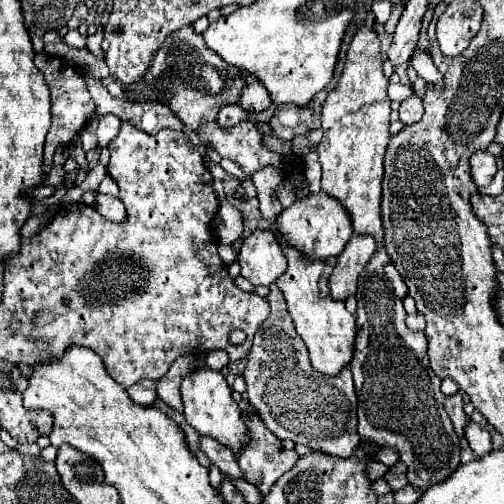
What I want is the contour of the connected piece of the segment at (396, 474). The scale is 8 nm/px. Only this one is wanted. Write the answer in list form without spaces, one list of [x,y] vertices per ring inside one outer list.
[[[397,463],[397,465],[389,467],[389,471],[383,475],[383,479],[389,483],[389,487],[391,487],[393,491],[397,491],[397,489],[403,489],[403,487],[407,485],[405,471],[407,471],[407,469],[405,469],[401,463]]]

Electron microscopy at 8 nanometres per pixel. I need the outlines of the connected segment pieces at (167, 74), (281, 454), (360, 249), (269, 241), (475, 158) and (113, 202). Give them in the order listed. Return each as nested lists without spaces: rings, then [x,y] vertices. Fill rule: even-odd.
[[[181,27],[159,47],[145,81],[129,85],[125,97],[129,101],[147,101],[147,97],[157,99],[157,91],[169,91],[173,93],[169,107],[177,113],[187,129],[195,131],[207,121],[217,121],[217,113],[223,105],[239,103],[239,93],[243,93],[245,85],[243,69],[235,69],[233,65],[227,65],[217,53],[211,53],[205,47],[203,37],[197,35],[193,27]]]
[[[249,405],[247,411],[243,413],[243,421],[247,421],[249,441],[247,441],[247,445],[243,445],[243,449],[239,451],[237,461],[239,461],[239,467],[241,467],[243,473],[245,473],[245,479],[247,479],[249,483],[257,485],[263,495],[267,495],[269,489],[271,489],[271,485],[273,485],[283,473],[287,473],[287,471],[295,465],[295,461],[299,461],[299,455],[297,455],[295,451],[287,451],[287,449],[283,447],[283,443],[263,425],[263,421],[259,421],[259,415],[255,413],[255,409],[251,409],[251,405]]]
[[[355,235],[347,241],[343,253],[337,257],[337,265],[329,277],[329,295],[335,301],[345,301],[347,297],[355,295],[357,279],[363,267],[367,265],[369,257],[375,251],[375,239]]]
[[[257,229],[243,239],[237,263],[241,265],[241,275],[257,285],[271,285],[287,269],[287,257],[273,231]]]
[[[477,151],[471,155],[469,159],[471,163],[471,175],[473,175],[473,181],[477,187],[487,187],[491,185],[495,173],[497,173],[497,163],[495,163],[495,157],[487,151]]]
[[[97,193],[95,209],[97,209],[107,221],[113,221],[113,223],[123,223],[123,221],[127,221],[125,205],[123,205],[123,201],[117,199],[117,197],[109,197],[109,195]]]

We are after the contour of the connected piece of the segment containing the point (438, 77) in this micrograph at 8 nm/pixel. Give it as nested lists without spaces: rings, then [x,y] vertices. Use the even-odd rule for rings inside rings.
[[[415,49],[413,57],[411,57],[411,67],[427,81],[427,83],[433,83],[437,89],[441,89],[443,85],[443,75],[437,71],[437,67],[433,65],[433,59],[427,51],[421,51],[421,49]]]

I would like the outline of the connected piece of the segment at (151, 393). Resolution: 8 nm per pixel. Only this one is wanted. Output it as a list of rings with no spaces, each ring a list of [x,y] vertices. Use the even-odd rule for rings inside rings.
[[[141,381],[139,385],[133,385],[127,389],[129,397],[139,403],[139,405],[153,405],[157,399],[157,391],[155,391],[155,381]]]

